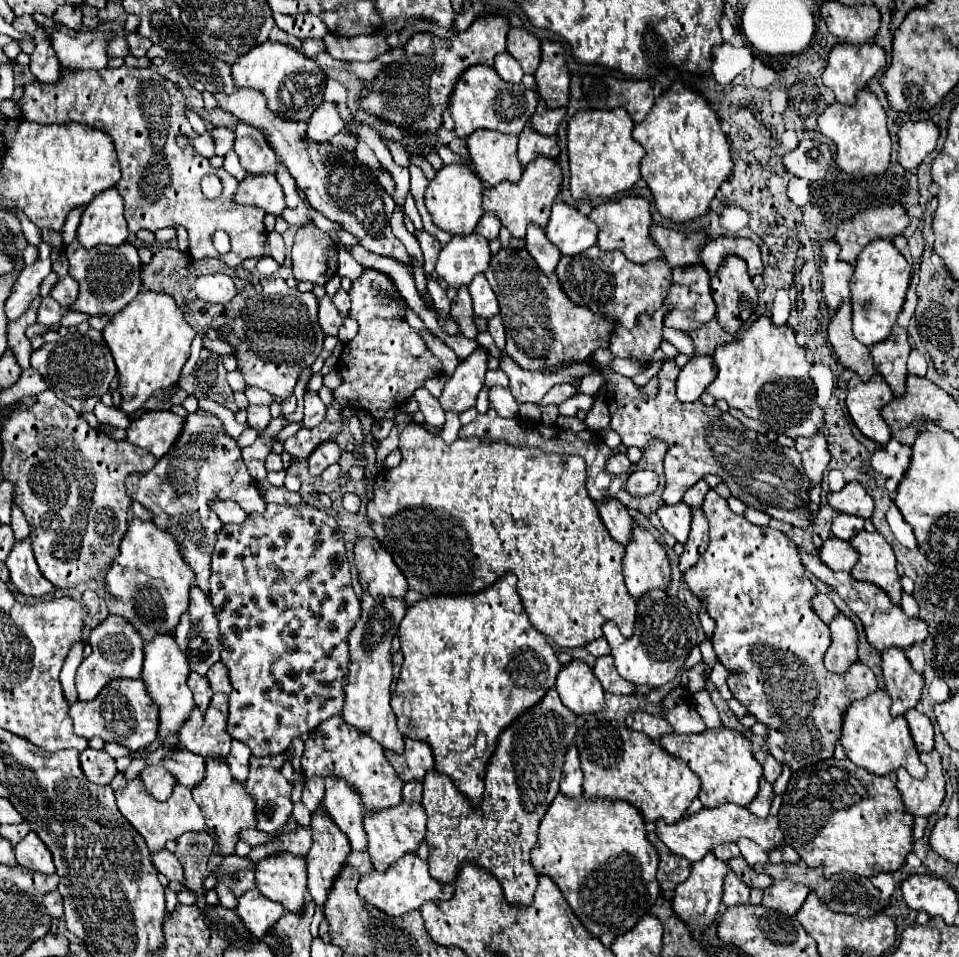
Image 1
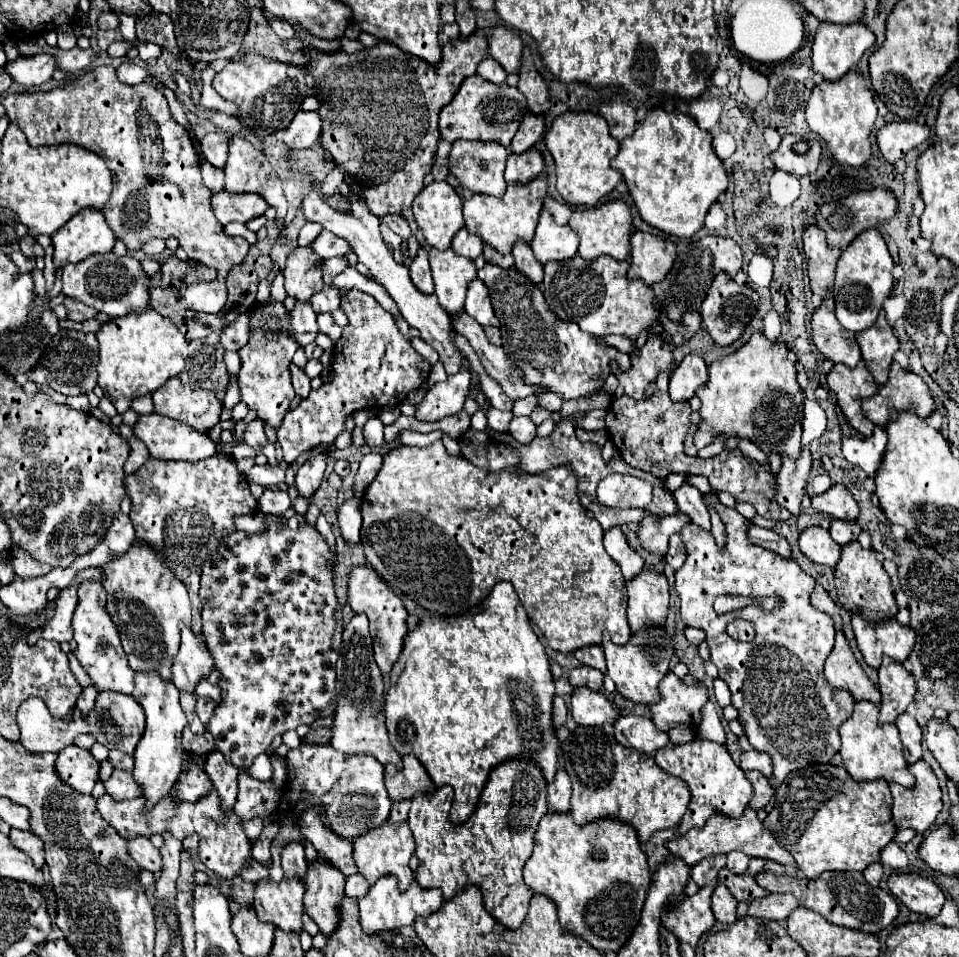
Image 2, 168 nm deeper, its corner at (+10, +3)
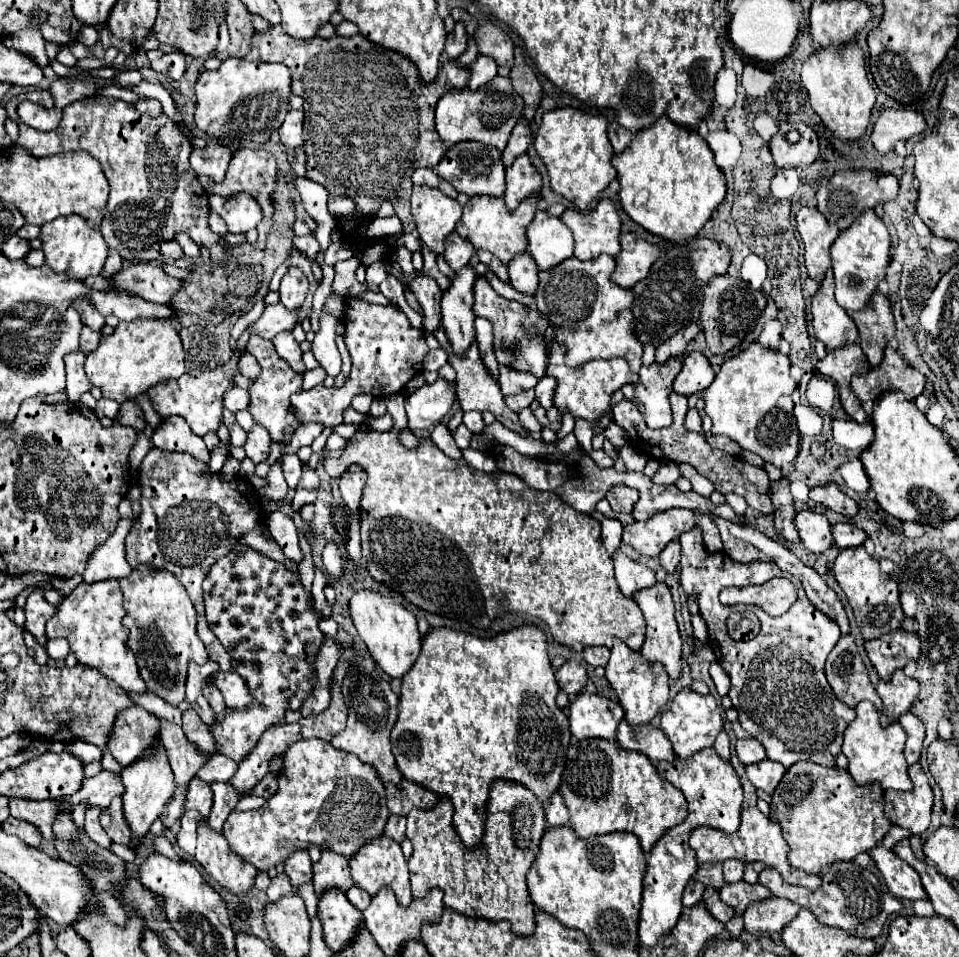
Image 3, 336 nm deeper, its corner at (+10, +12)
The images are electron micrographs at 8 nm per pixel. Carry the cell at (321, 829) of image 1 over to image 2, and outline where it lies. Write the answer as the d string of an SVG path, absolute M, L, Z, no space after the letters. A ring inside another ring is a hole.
M316 860L308 866L304 882L304 908L326 938L334 934L340 922L344 882L346 878L342 878L342 874L338 874L338 870L334 870L332 866L326 866L326 862Z

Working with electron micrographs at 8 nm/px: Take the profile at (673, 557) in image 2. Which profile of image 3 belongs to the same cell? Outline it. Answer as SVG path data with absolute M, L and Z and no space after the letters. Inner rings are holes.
M678 539L670 541L670 545L666 545L666 549L664 549L658 557L660 557L662 567L664 567L668 573L672 573L672 571L678 567L678 563L680 563L680 541L678 541Z

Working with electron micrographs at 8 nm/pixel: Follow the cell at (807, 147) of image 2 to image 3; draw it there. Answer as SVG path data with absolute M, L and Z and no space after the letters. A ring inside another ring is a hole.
M782 123L776 137L770 139L770 151L776 167L802 167L810 165L818 157L818 137L806 123ZM798 131L800 139L790 143L786 135Z

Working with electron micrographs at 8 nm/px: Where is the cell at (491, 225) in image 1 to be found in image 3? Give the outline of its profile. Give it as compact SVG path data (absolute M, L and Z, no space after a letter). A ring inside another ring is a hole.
M450 233L450 237L446 237L446 251L444 251L444 259L446 263L458 271L460 267L468 265L470 257L476 253L474 245L470 245L470 241L466 241L464 237L458 237L458 233Z

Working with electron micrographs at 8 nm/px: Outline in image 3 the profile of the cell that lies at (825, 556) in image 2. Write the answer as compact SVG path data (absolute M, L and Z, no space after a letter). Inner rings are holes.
M800 511L796 513L794 521L802 543L812 553L824 553L834 541L832 541L832 525L828 523L824 513L814 511Z

